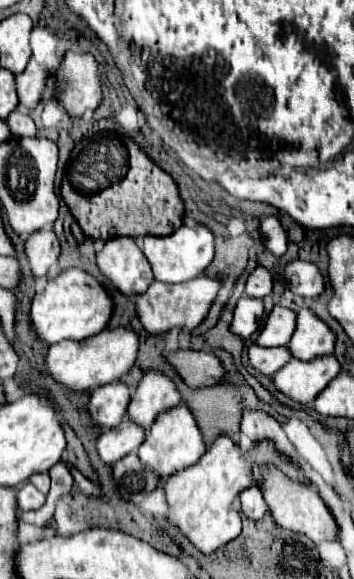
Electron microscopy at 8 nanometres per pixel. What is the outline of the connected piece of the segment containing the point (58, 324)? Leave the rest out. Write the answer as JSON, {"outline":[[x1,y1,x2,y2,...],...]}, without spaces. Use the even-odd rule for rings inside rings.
{"outline":[[67,268,55,280,49,280,45,290,33,298,31,324,37,336,47,344,67,338,83,340,99,334,107,326,111,320,111,306,115,306,111,296,89,272,81,268]]}

